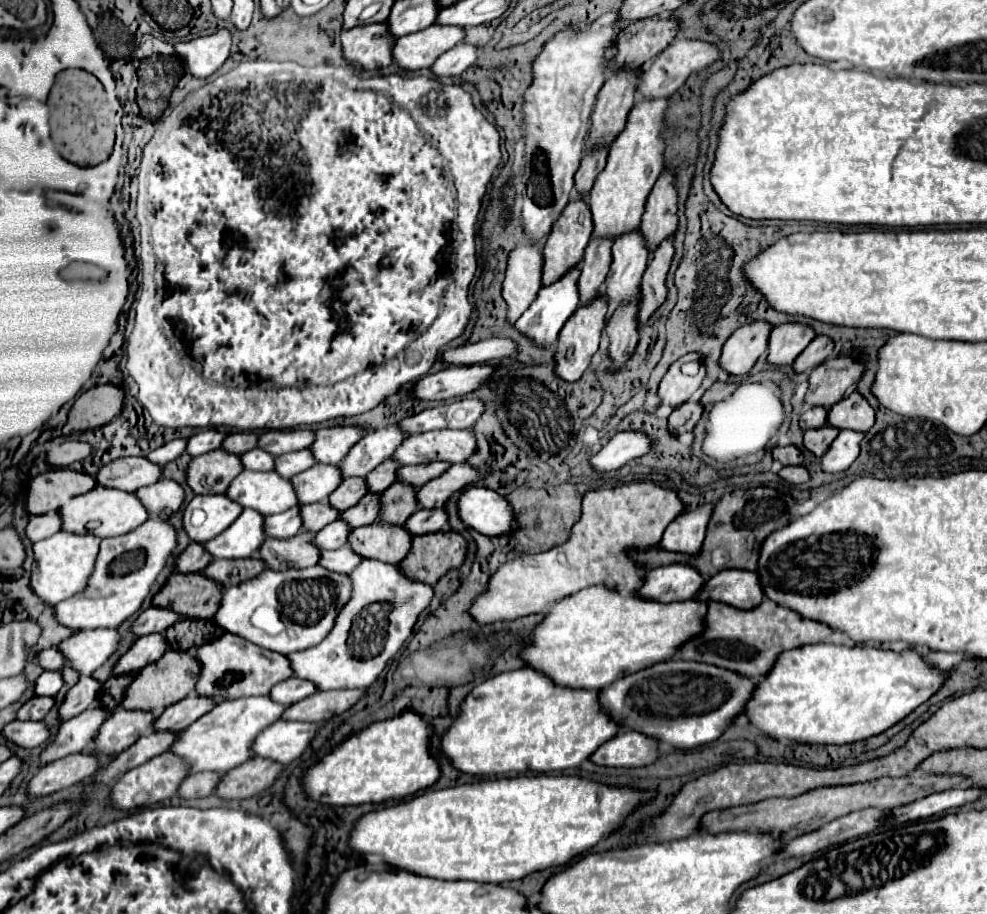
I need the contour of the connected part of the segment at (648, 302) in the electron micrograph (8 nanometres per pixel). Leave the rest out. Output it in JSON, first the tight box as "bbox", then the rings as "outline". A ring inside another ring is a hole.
{"bbox":[640,235,674,327],"outline":[[[670,235],[668,239],[664,239],[650,257],[648,269],[642,277],[642,285],[640,285],[640,327],[644,325],[644,321],[662,305],[662,301],[666,299],[666,287],[664,287],[664,279],[666,273],[670,269],[670,261],[674,255],[674,247],[672,247],[672,239],[674,235]]]}

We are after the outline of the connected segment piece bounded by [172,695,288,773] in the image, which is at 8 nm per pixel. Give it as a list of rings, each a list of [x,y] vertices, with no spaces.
[[[268,695],[260,697],[240,697],[222,701],[214,711],[202,715],[192,727],[180,733],[180,739],[172,747],[172,753],[182,755],[186,763],[196,771],[220,771],[228,773],[232,767],[240,767],[254,757],[254,741],[272,723],[276,723],[288,707],[272,701]]]

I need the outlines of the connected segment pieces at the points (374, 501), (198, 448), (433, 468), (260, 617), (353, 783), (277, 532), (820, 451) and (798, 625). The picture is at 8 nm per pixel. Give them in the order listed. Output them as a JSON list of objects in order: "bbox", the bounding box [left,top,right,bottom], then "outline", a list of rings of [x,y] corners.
[{"bbox":[340,493,380,529],"outline":[[[380,493],[364,495],[364,499],[360,499],[356,507],[350,507],[340,515],[344,515],[344,519],[348,519],[348,523],[352,523],[354,529],[374,523],[380,517]]]},{"bbox":[186,429,228,457],"outline":[[[204,429],[200,433],[196,433],[194,437],[188,439],[188,447],[186,451],[192,455],[192,457],[198,457],[198,455],[204,455],[208,451],[214,451],[218,447],[222,447],[224,439],[228,437],[226,431],[218,431],[218,429]]]},{"bbox":[398,461,450,487],"outline":[[[434,461],[434,463],[424,463],[424,465],[414,465],[414,467],[400,467],[398,471],[398,481],[406,481],[414,487],[422,487],[430,479],[440,477],[444,471],[448,471],[450,463],[446,461]]]},{"bbox":[214,565,352,655],"outline":[[[322,565],[292,567],[284,571],[264,569],[254,579],[224,591],[214,621],[228,633],[240,635],[264,649],[282,655],[318,645],[332,631],[342,607],[350,601],[352,579]]]},{"bbox":[304,713,442,805],"outline":[[[418,713],[378,721],[346,739],[338,749],[312,765],[304,775],[304,789],[310,799],[326,805],[362,805],[402,799],[432,787],[442,771],[440,761],[430,751],[434,727]]]},{"bbox":[264,503,302,539],"outline":[[[300,503],[296,507],[290,507],[284,513],[276,513],[276,515],[268,515],[264,519],[264,529],[268,537],[276,537],[276,539],[290,539],[292,535],[296,535],[302,529],[302,517],[300,517]]]},{"bbox":[804,427,840,457],"outline":[[[818,427],[818,429],[806,429],[804,433],[804,445],[818,457],[822,457],[828,447],[832,445],[832,441],[838,437],[840,431],[836,431],[836,427]]]},{"bbox":[678,597,834,683],"outline":[[[764,597],[760,605],[746,611],[720,601],[708,601],[704,635],[688,641],[680,649],[678,657],[700,661],[700,663],[712,663],[716,667],[728,667],[730,671],[740,671],[748,675],[748,679],[762,683],[784,651],[808,643],[820,643],[832,633],[834,629],[828,627],[826,623],[806,619],[800,613],[790,611],[768,597]]]}]

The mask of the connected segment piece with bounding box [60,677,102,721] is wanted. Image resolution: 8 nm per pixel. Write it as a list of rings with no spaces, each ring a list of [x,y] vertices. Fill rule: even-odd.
[[[80,677],[80,681],[68,691],[66,701],[60,707],[60,717],[72,719],[76,715],[80,715],[82,711],[86,711],[90,705],[94,705],[98,701],[102,683],[94,677]]]

